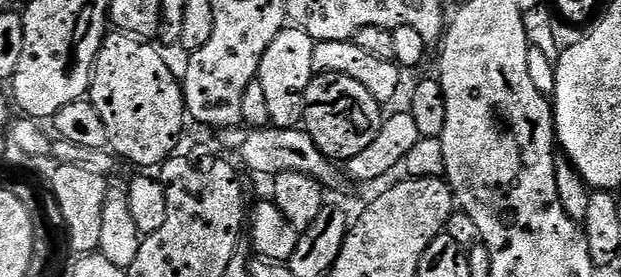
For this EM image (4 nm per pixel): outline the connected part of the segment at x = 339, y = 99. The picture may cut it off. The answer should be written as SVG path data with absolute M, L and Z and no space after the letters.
M341 73L316 74L307 90L306 101L303 107L302 126L307 134L313 137L317 149L321 149L321 153L332 161L340 161L339 159L352 161L359 153L369 148L381 133L385 120L384 108L373 97L373 93L369 93L369 89L361 85L361 81L353 81L353 77L345 77Z

